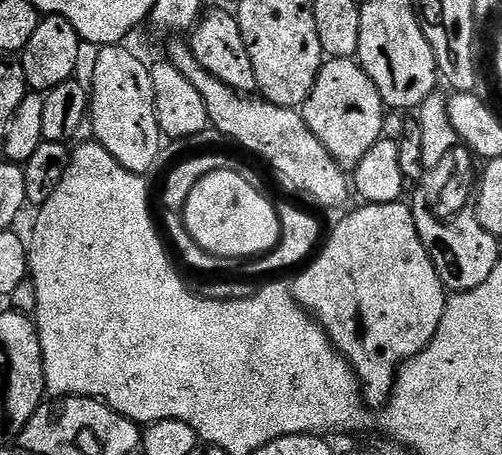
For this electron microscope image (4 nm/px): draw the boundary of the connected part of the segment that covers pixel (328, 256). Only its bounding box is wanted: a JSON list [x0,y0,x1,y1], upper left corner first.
[293,203,449,410]

